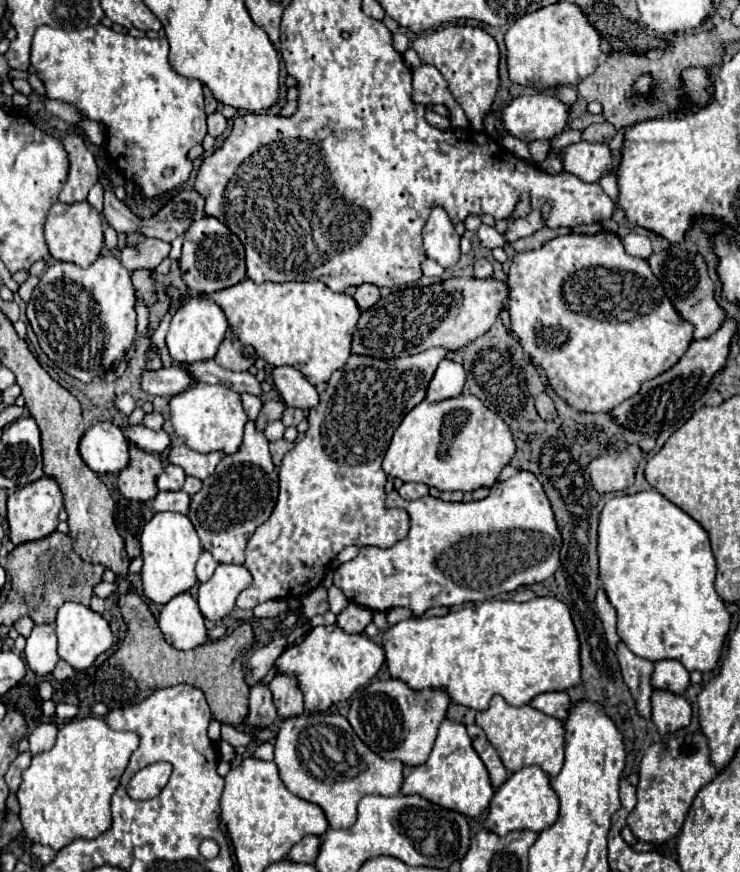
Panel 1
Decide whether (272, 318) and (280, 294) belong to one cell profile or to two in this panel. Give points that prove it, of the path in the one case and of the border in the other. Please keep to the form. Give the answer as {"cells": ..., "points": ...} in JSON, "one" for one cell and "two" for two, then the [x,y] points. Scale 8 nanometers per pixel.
{"cells":"one","points":[[269,304]]}

